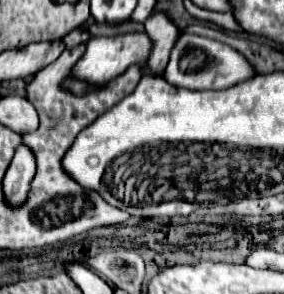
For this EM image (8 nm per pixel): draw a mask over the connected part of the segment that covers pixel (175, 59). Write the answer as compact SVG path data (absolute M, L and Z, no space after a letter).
M179 32L177 42L171 48L169 64L167 64L163 78L167 82L171 82L173 86L187 88L187 90L223 90L223 88L235 86L251 76L253 76L251 64L239 52L235 52L231 46L211 40L211 38Z

